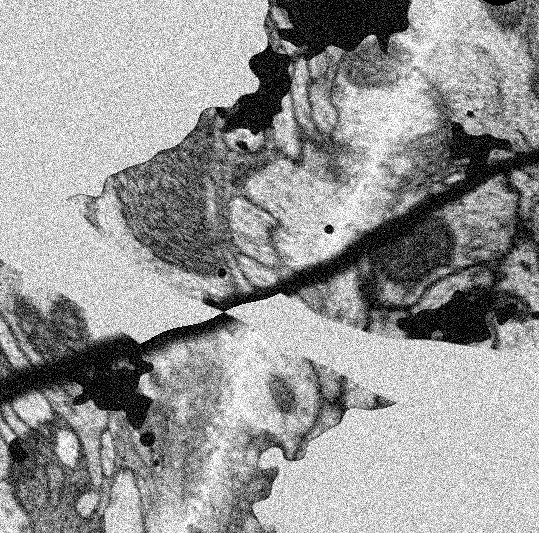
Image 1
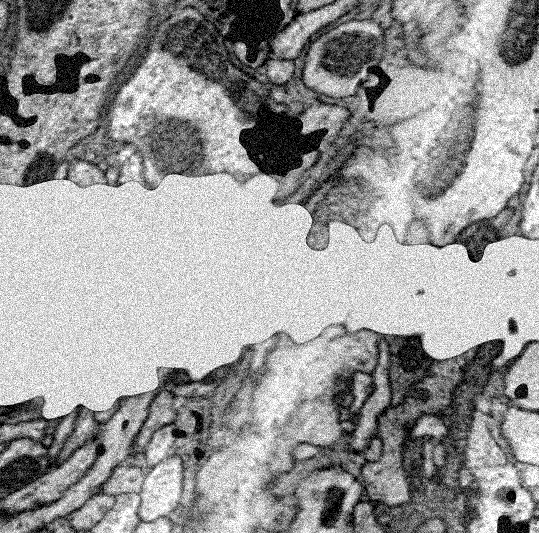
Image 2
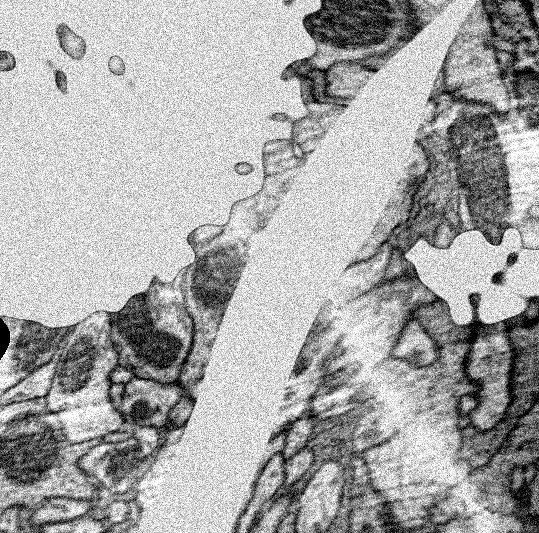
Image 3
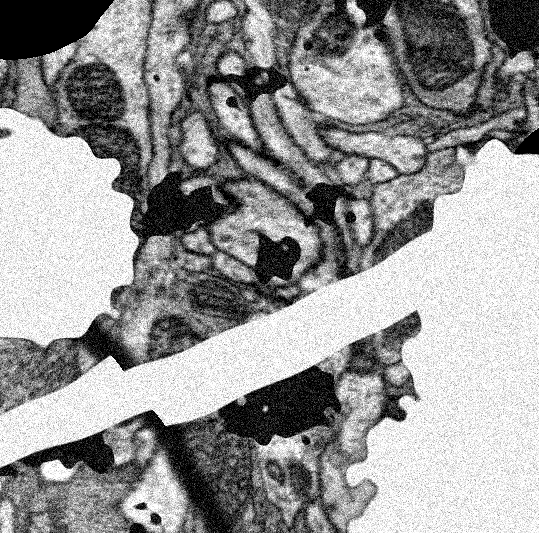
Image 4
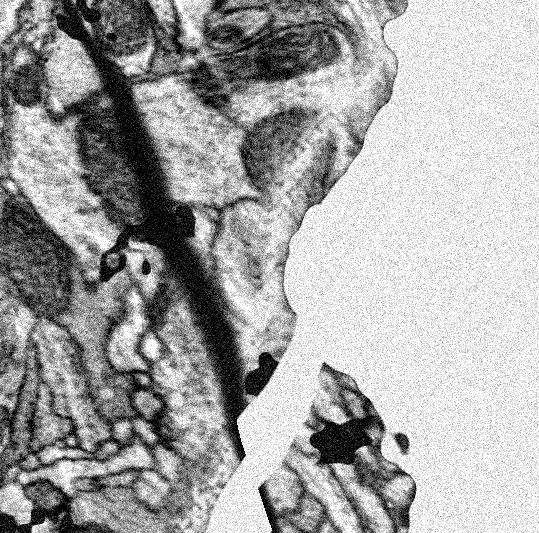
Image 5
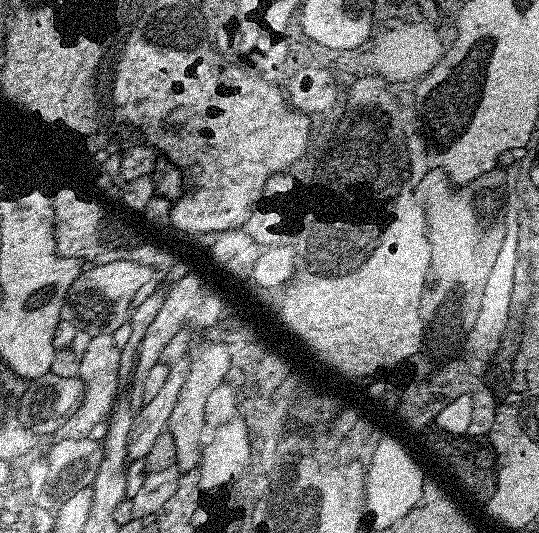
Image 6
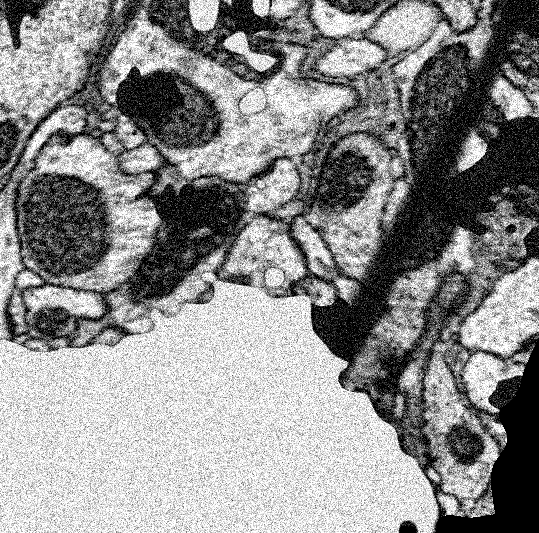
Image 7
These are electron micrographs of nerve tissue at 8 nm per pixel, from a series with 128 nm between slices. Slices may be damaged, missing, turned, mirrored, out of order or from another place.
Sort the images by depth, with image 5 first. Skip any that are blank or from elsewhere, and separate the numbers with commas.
5, 3, 7, 2, 6, 1, 4

